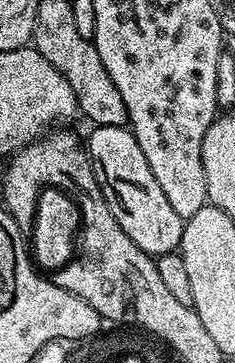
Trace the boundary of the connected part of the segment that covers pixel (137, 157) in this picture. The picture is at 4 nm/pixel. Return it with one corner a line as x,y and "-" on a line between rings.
126,126
95,127
94,133
88,136
88,151
91,161
96,162
96,172
102,185
102,197
108,202
116,222
152,257
167,256
170,252
178,252
182,243
184,217
172,210
168,198
164,198
164,190
160,190
160,182
156,182
156,174
148,166
148,158
144,158
144,150
140,150
140,142
136,142
133,131

